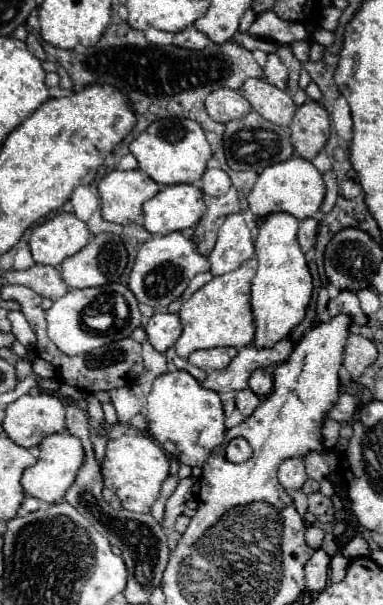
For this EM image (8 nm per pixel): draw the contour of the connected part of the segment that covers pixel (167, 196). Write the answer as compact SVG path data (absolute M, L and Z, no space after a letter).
M174 184L144 204L144 228L152 234L170 234L192 228L204 214L204 194L192 184Z

